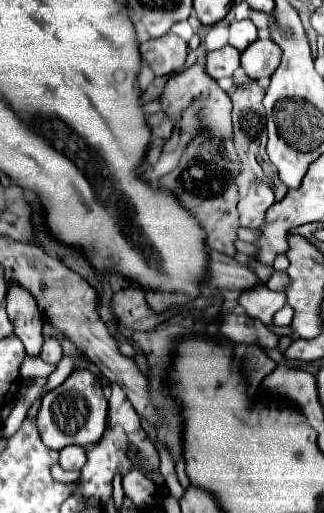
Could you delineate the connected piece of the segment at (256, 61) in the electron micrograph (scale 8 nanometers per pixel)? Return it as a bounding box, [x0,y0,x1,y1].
[242,38,280,78]

